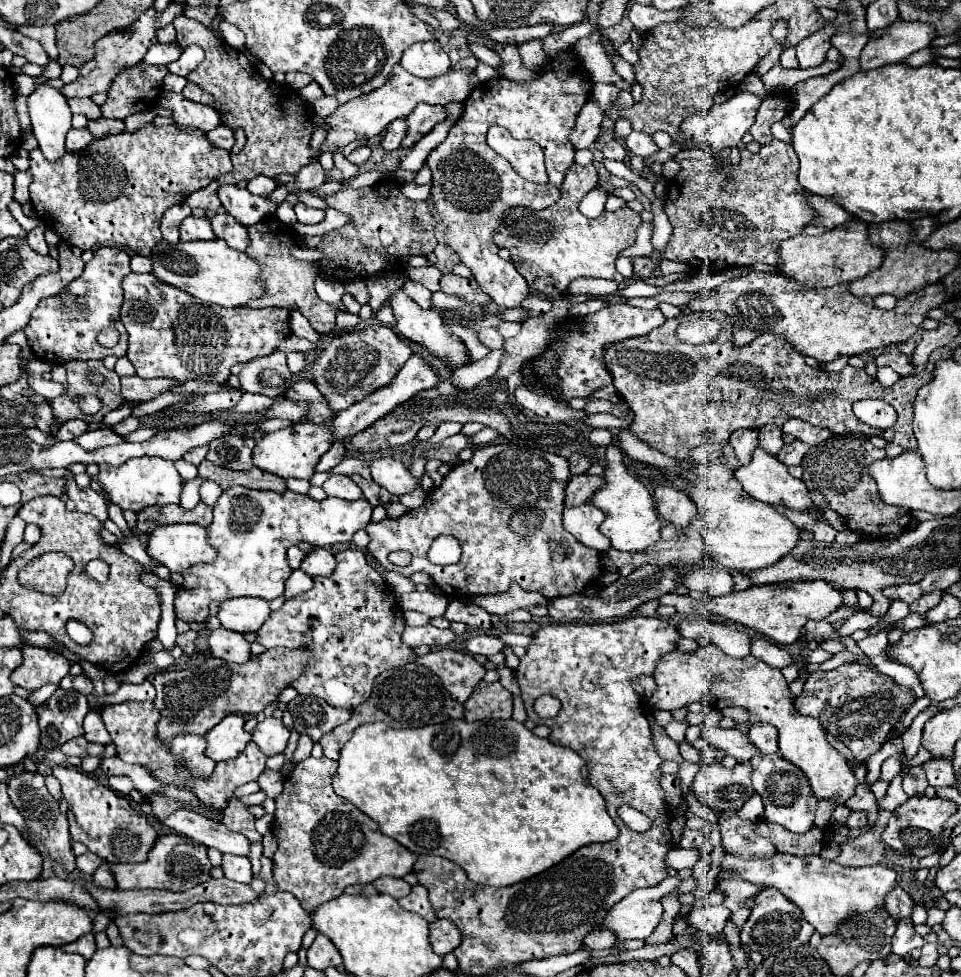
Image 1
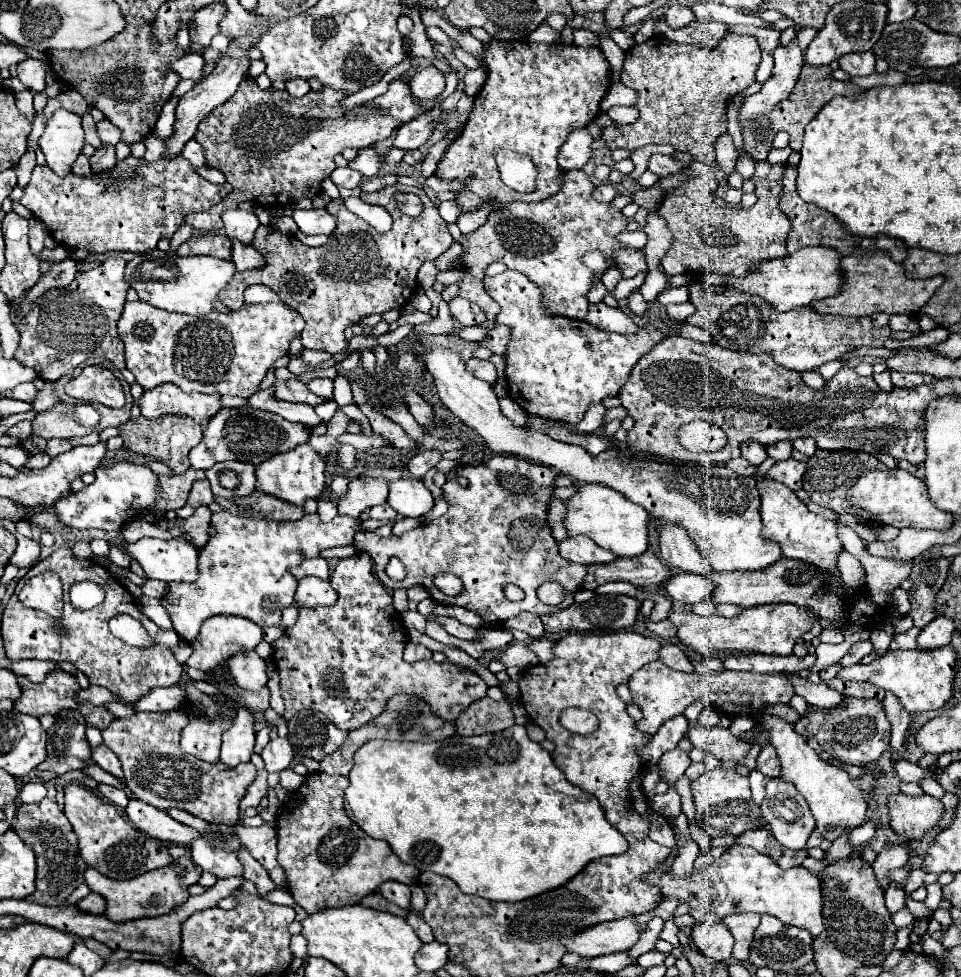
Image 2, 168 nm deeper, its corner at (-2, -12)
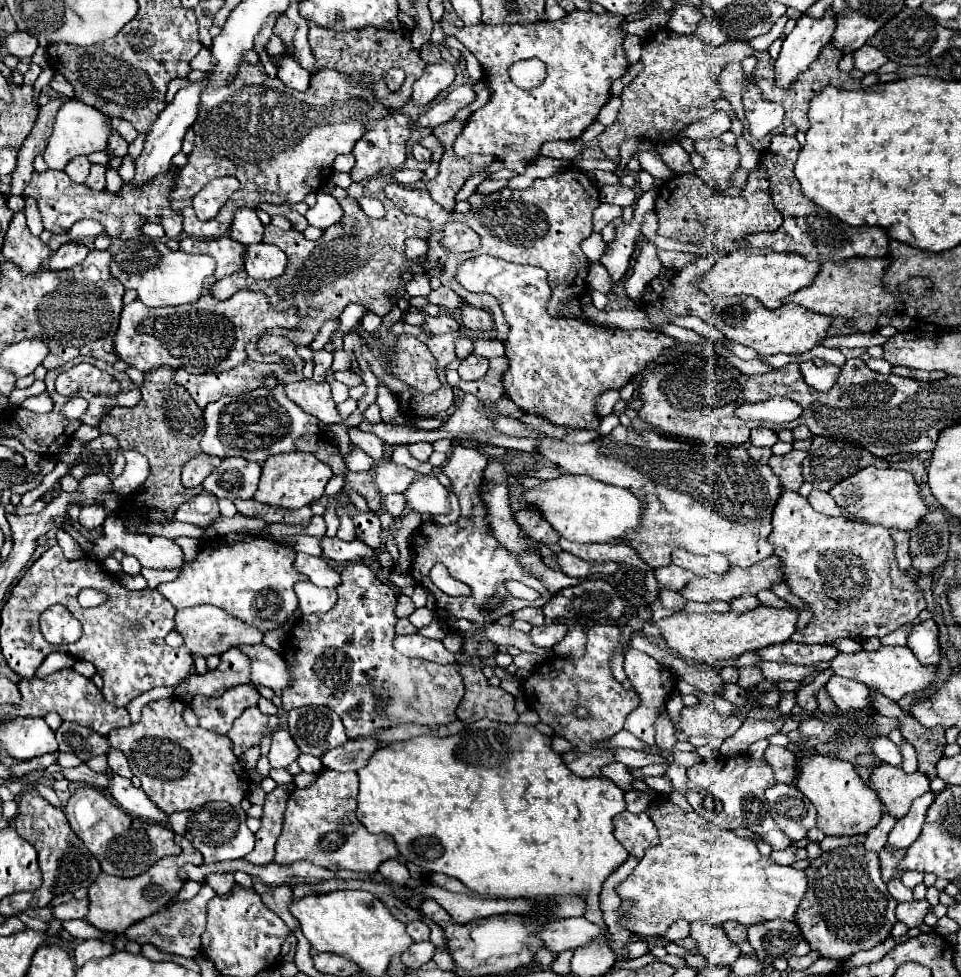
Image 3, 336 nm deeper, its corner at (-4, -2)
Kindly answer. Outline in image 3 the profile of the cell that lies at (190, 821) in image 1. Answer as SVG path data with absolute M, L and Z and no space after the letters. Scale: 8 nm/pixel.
M111 774L107 792L131 816L153 820L153 822L167 822L167 816L147 798L147 794L143 794L143 790L135 788L129 778L123 778L119 774Z

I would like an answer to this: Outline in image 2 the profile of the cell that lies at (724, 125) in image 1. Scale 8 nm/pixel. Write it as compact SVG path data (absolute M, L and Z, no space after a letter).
M793 40L789 46L779 46L773 52L773 58L775 58L775 66L771 78L763 84L763 88L757 94L747 96L741 104L737 116L741 128L755 124L761 116L765 116L765 112L771 112L781 100L785 100L795 88L801 66L805 64L797 40Z

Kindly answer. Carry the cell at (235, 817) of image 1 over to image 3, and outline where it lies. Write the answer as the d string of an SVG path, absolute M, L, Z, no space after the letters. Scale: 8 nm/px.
M253 878L255 882L255 892L261 894L261 900L265 902L267 908L271 908L279 918L283 918L283 922L287 924L287 928L291 932L295 932L299 928L299 922L291 916L289 908L287 908L287 902L291 902L293 898L293 892L289 890L289 886L279 886L279 888L273 888L273 886L267 886L263 882L259 882L257 878Z

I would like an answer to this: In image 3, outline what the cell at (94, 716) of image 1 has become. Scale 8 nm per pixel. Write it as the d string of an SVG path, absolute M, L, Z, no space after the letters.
M111 748L109 754L107 754L107 760L109 760L109 768L119 774L119 776L125 776L125 778L133 778L131 774L131 768L129 768L129 762L125 758L125 754L121 750L115 750Z

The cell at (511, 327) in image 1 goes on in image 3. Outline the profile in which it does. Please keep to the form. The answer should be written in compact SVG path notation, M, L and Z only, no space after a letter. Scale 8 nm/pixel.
M459 337L455 342L455 352L458 358L464 359L473 350L473 341L466 337Z

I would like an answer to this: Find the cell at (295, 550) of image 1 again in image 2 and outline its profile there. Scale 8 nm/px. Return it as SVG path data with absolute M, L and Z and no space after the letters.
M317 556L317 558L307 558L305 562L301 562L301 566L295 566L291 568L293 576L297 580L305 578L305 576L319 576L319 578L329 578L329 568L327 568L327 562L325 558Z

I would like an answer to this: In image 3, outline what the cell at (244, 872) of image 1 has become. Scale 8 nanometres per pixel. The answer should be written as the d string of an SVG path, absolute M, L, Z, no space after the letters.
M209 802L191 810L187 820L185 838L203 854L205 862L223 862L245 858L253 850L255 834L247 828L245 810L241 806L231 806L227 802Z

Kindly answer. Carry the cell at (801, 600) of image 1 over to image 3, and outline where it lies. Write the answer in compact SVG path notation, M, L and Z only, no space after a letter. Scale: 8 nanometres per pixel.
M759 606L751 612L745 612L745 614L737 614L737 612L725 612L725 614L719 614L719 612L709 612L709 614L689 614L689 612L677 612L669 618L661 618L657 622L653 622L659 630L661 630L661 636L665 638L669 650L677 656L681 656L683 660L687 662L697 662L697 664L715 664L715 662L721 662L721 660L731 660L731 658L737 658L745 652L753 652L753 650L761 650L765 646L771 646L771 644L779 644L779 642L787 642L791 638L791 634L795 632L795 626L797 626L797 612L795 610L789 610L789 608L771 608L771 606Z

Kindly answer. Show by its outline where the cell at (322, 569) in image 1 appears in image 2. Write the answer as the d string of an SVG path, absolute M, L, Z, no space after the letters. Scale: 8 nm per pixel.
M305 576L299 580L299 588L295 594L297 606L331 606L337 600L337 592L331 588L329 580L321 580L315 576Z

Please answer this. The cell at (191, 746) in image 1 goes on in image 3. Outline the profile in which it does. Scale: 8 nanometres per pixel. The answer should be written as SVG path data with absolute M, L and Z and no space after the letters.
M239 684L225 690L219 698L193 698L193 710L199 718L199 726L217 734L227 734L233 720L243 714L245 708L257 706L259 692L251 684Z

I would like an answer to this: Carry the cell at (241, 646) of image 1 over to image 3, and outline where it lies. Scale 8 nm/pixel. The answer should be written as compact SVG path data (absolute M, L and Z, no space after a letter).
M265 644L241 646L241 650L251 658L251 680L255 686L263 684L275 692L291 686L291 676L287 674L285 660L277 650L271 650Z

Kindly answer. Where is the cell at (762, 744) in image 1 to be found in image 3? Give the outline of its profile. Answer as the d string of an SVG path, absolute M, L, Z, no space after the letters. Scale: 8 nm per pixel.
M769 746L765 750L765 760L773 768L775 780L783 784L793 784L797 778L797 756L783 746Z

